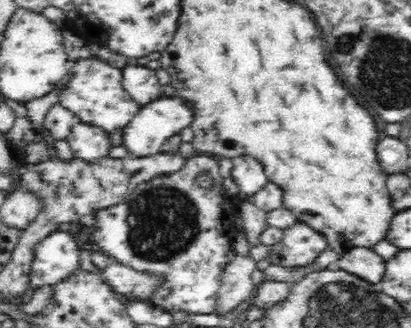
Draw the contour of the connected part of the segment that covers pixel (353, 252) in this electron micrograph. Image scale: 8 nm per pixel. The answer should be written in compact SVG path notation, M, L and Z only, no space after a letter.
M351 247L343 251L337 259L341 270L359 275L365 281L378 283L384 275L386 264L381 255L371 247Z

